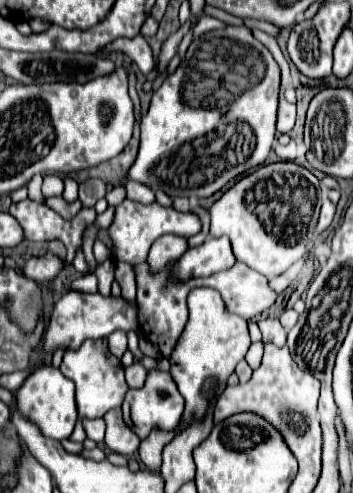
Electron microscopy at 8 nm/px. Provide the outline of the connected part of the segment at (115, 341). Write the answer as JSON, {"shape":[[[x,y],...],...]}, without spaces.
{"shape":[[[115,332],[111,336],[107,336],[107,344],[109,344],[109,352],[117,358],[123,356],[123,352],[127,350],[127,334],[125,332]]]}

